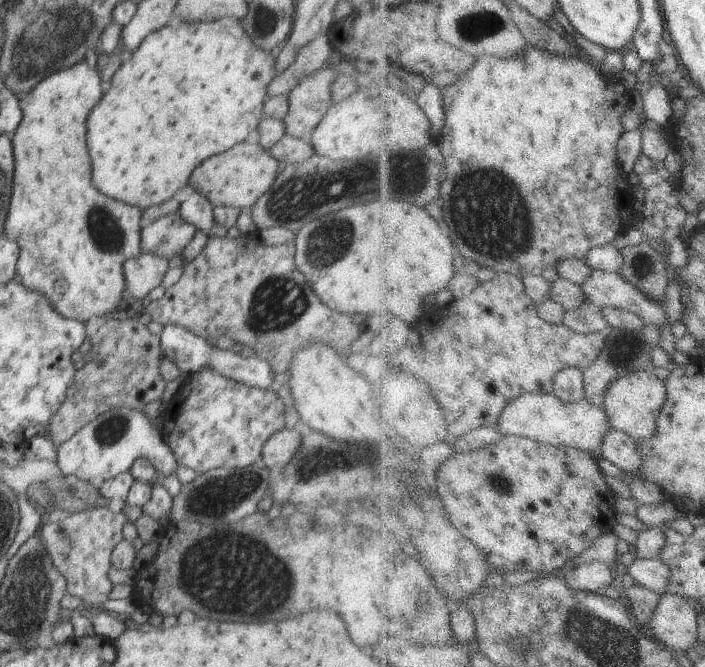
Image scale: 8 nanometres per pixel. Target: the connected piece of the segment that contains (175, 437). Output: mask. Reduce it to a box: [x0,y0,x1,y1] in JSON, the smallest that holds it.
[163,368,285,475]

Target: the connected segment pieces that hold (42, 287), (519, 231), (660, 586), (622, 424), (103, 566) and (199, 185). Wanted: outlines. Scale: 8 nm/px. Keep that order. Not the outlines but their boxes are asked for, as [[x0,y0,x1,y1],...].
[[6,59,143,322],[438,45,636,284],[630,558,672,594],[604,368,669,443],[40,507,127,603],[190,139,278,211]]

